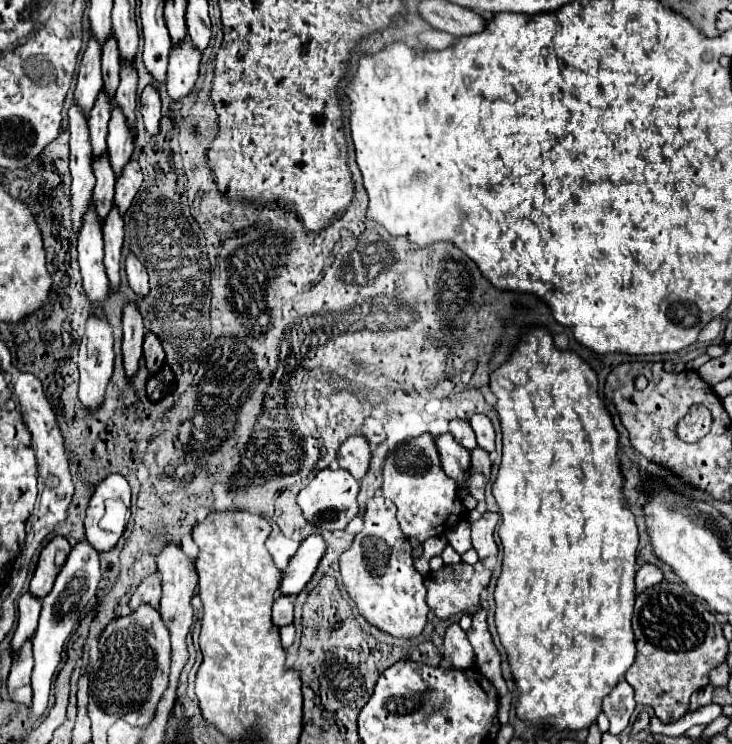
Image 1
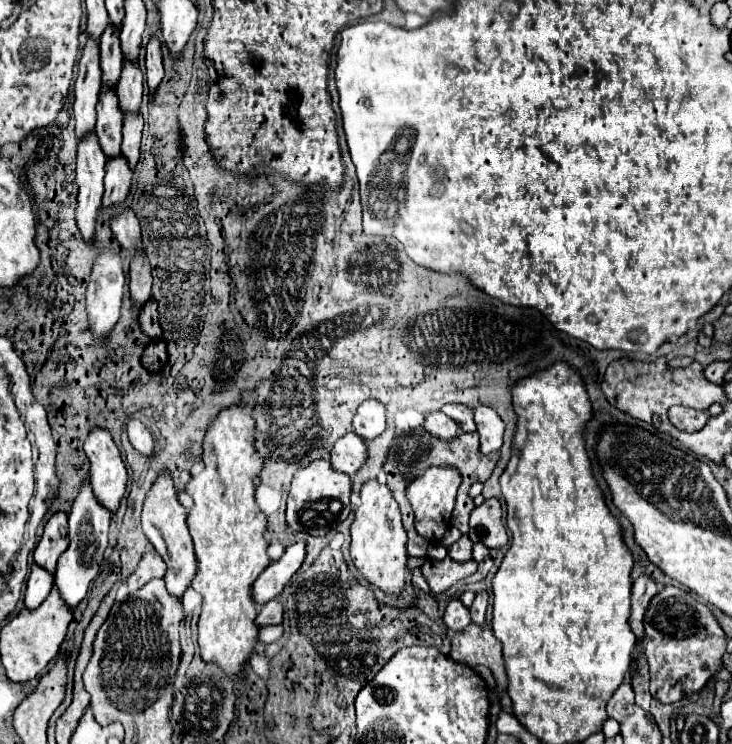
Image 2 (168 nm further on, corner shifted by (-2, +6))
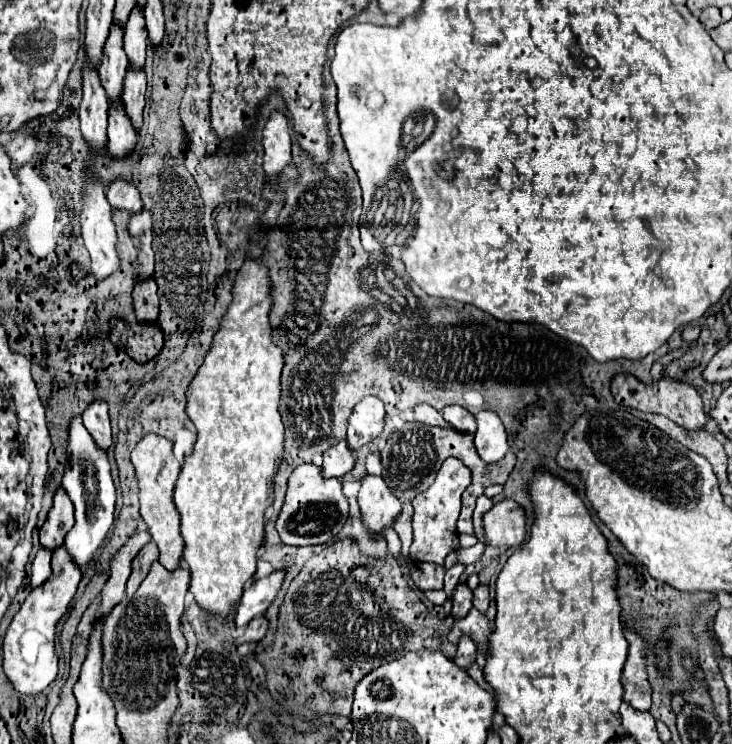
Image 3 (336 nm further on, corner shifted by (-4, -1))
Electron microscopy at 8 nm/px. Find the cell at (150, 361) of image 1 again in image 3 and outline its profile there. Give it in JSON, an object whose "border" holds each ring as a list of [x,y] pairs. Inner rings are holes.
{"border":[[[155,280],[137,282],[133,290],[133,308],[139,324],[155,324],[159,316],[159,296]]]}

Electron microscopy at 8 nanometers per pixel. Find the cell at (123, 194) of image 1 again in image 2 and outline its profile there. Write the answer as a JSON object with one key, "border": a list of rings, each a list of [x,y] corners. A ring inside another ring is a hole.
{"border":[[[127,113],[125,121],[123,121],[121,153],[125,153],[125,157],[129,157],[129,165],[133,165],[133,167],[139,161],[141,131],[143,131],[143,115],[141,113]]]}

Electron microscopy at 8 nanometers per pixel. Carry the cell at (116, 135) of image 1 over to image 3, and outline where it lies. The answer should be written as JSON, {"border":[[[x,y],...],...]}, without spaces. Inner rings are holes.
{"border":[[[135,8],[129,16],[129,22],[125,26],[125,36],[123,36],[123,50],[127,52],[131,68],[145,66],[145,48],[147,48],[145,18],[139,12],[139,8]]]}

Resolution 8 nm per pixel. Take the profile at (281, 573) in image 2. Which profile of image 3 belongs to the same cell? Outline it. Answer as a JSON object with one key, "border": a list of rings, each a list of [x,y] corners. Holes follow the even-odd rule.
{"border":[[[281,568],[281,570],[275,570],[273,574],[269,574],[265,578],[251,582],[241,596],[235,624],[247,626],[255,616],[265,614],[267,608],[271,606],[271,602],[277,598],[285,576],[287,576],[287,568]]]}

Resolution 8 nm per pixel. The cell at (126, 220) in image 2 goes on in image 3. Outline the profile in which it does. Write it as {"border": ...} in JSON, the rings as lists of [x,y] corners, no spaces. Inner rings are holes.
{"border":[[[113,182],[109,186],[107,200],[113,210],[127,210],[129,214],[139,214],[143,210],[139,190],[129,182]]]}

